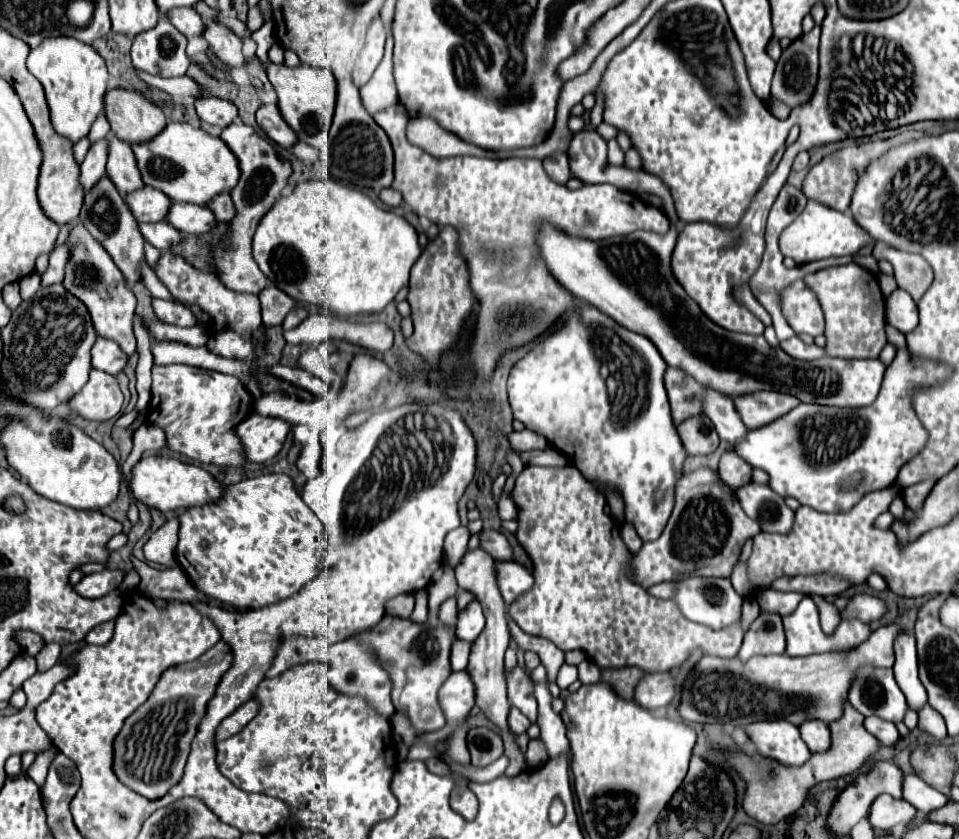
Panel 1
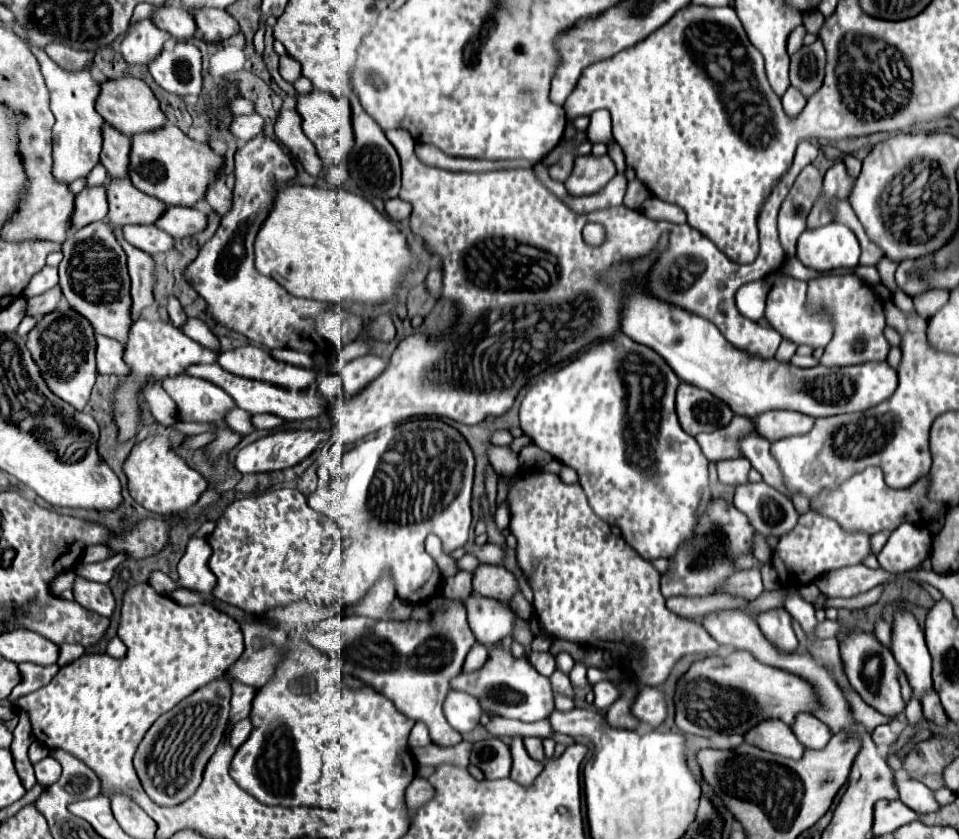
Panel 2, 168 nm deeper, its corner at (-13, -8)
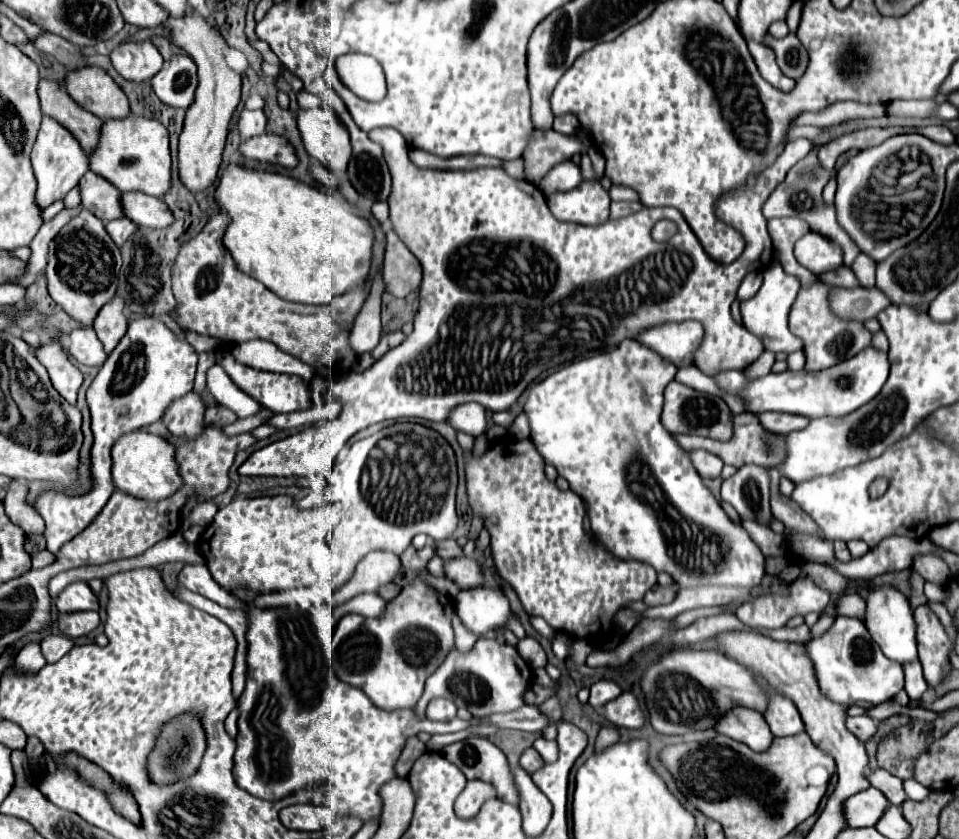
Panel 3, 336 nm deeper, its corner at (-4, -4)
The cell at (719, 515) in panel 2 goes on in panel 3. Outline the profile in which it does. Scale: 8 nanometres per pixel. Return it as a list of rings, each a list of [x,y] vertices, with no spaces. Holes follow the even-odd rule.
[[[656,585],[656,587],[652,587],[652,589],[646,593],[644,603],[648,603],[650,607],[654,607],[654,605],[670,603],[672,599],[674,599],[674,585],[670,585],[670,587],[660,587],[660,585]]]

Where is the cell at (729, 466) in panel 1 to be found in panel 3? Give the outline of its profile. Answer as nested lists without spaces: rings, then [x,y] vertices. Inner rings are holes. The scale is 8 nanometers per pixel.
[[[690,451],[690,459],[692,459],[692,463],[698,469],[702,479],[716,479],[716,477],[720,477],[722,467],[724,467],[720,457],[716,457],[716,455],[708,453],[708,451]]]

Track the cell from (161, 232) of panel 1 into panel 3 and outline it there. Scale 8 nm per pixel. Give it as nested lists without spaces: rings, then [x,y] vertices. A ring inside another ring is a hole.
[[[126,217],[106,223],[106,231],[108,231],[108,235],[114,239],[114,243],[116,243],[118,247],[122,247],[122,245],[134,235],[136,229],[138,229],[138,225],[134,225],[134,223],[132,223],[130,219],[126,219]]]

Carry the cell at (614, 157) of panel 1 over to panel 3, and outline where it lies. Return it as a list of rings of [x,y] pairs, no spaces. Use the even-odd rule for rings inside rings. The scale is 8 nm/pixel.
[[[582,181],[568,193],[548,195],[546,201],[556,219],[580,225],[602,223],[610,213],[610,195],[600,181]]]

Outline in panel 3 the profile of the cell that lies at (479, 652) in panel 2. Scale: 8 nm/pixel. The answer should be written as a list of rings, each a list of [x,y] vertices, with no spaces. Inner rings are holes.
[[[454,617],[454,629],[456,629],[456,649],[458,649],[458,651],[462,651],[462,653],[470,651],[470,649],[472,649],[472,645],[476,643],[474,633],[468,633],[468,631],[464,629],[464,625],[462,625],[456,617]]]

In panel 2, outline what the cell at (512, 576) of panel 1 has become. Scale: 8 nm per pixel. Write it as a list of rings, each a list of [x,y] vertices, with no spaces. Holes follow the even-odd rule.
[[[479,565],[473,571],[473,593],[507,603],[517,591],[515,577],[497,565]]]

